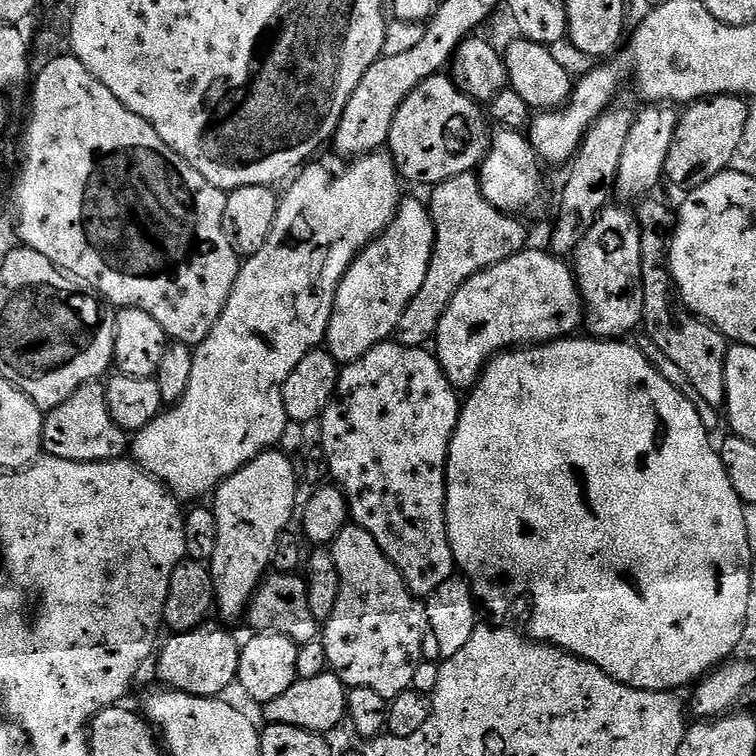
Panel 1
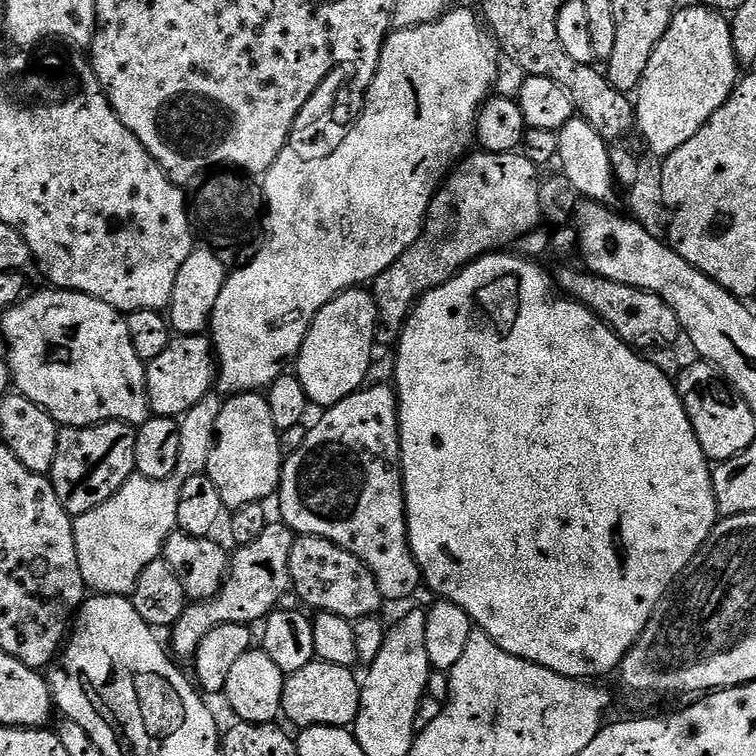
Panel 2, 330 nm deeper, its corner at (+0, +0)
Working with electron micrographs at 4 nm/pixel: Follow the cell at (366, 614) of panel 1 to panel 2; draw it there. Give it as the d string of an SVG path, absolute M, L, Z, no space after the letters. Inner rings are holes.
M296 536L290 550L290 578L301 602L316 612L333 612L355 622L381 611L380 587L371 570L354 554L321 536Z

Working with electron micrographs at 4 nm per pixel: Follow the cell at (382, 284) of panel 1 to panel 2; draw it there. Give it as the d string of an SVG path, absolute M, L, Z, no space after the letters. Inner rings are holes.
M363 287L350 288L336 299L331 300L314 318L306 338L302 342L302 350L294 361L294 374L302 382L302 390L306 390L309 405L320 407L320 410L333 408L342 398L360 391L365 387L368 371L372 368L372 347L377 347L376 338L376 298L371 291Z

